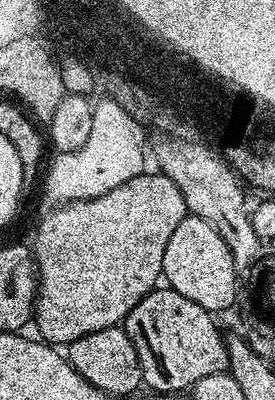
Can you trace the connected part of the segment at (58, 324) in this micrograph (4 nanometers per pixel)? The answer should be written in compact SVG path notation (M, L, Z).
M143 172L132 180L120 184L120 188L112 188L112 192L104 192L104 196L96 196L88 200L79 202L68 202L59 205L57 208L50 208L46 215L38 222L38 227L34 230L34 242L32 241L32 253L36 263L36 277L38 283L38 293L36 295L36 326L38 322L37 333L41 341L47 344L69 344L80 340L80 336L88 336L88 332L100 332L100 328L112 328L125 323L126 318L148 296L151 290L159 285L162 278L162 265L164 264L164 248L168 248L168 240L172 240L172 232L176 232L176 224L188 216L184 196L180 196L180 188L167 174L161 172Z

